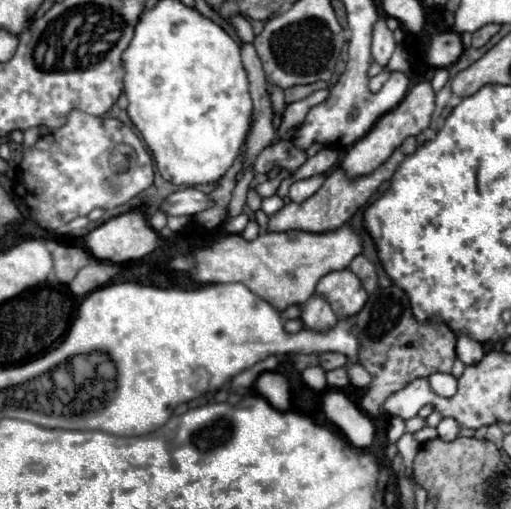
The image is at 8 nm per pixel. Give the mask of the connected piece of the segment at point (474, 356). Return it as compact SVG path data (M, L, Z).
M457 333L457 343L455 343L455 349L457 349L457 357L465 363L465 365L473 365L477 361L481 361L481 357L485 355L483 351L483 345L473 339L469 333Z

